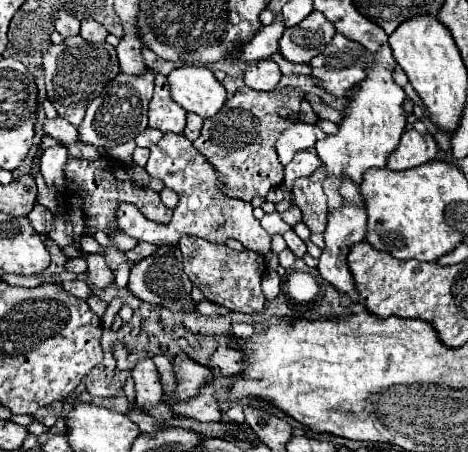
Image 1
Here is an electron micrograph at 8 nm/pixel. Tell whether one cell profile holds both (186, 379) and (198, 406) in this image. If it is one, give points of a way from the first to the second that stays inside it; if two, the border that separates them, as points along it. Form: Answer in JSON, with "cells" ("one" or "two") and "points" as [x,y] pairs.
{"cells":"two","points":[[169,411],[171,410],[172,402],[175,402],[177,399],[182,399],[185,402],[188,398],[198,397],[203,389],[207,389]]}

